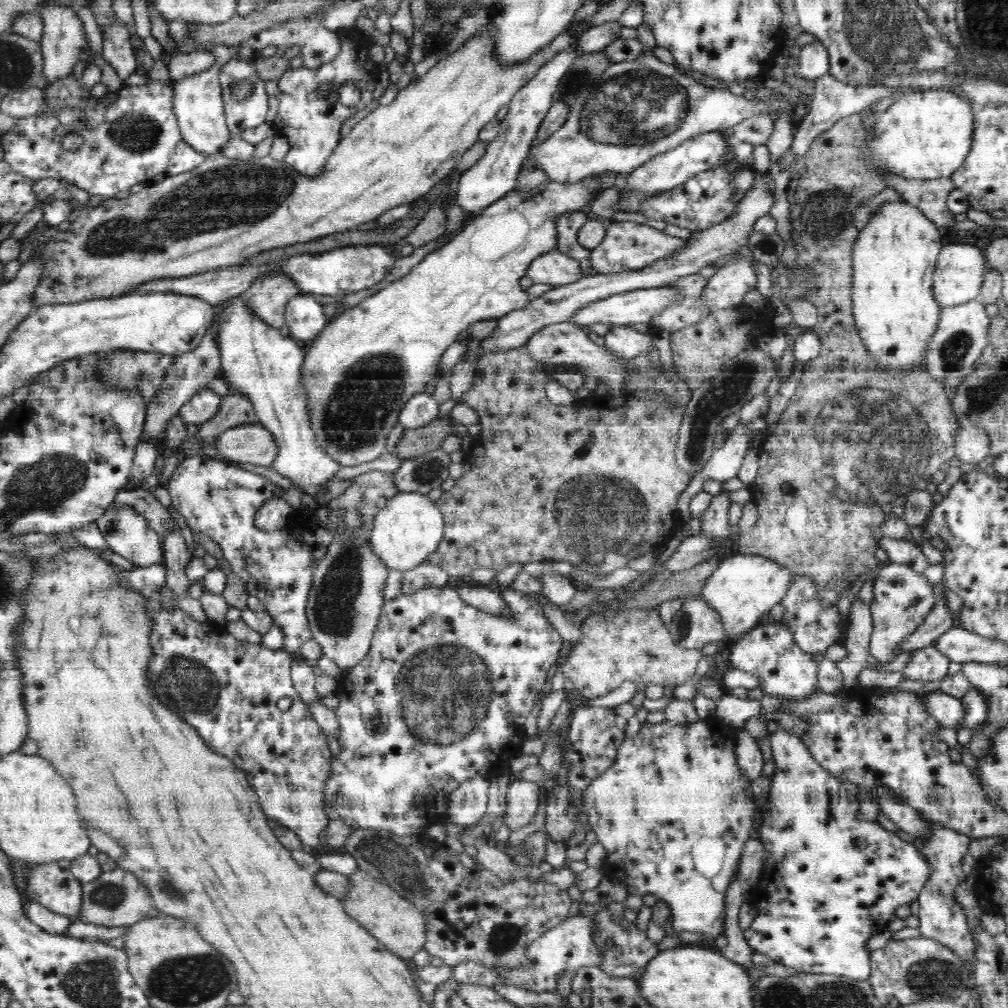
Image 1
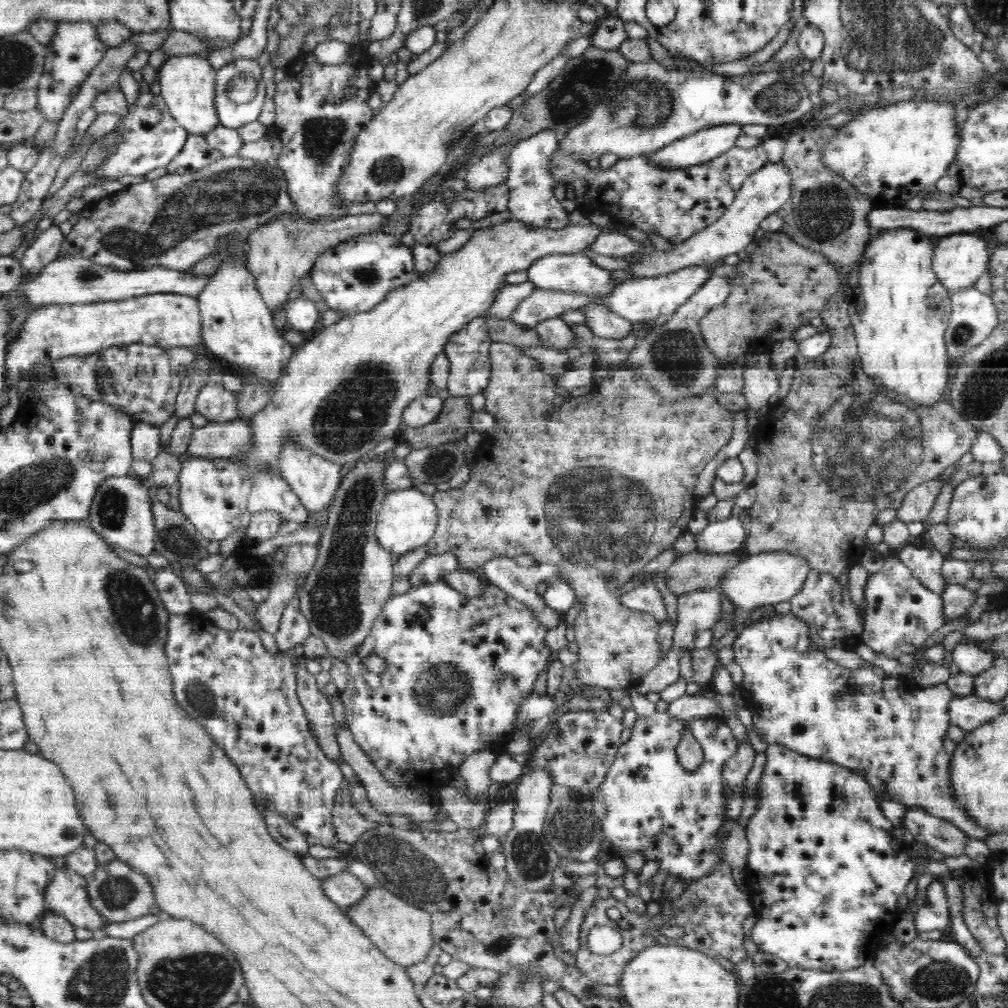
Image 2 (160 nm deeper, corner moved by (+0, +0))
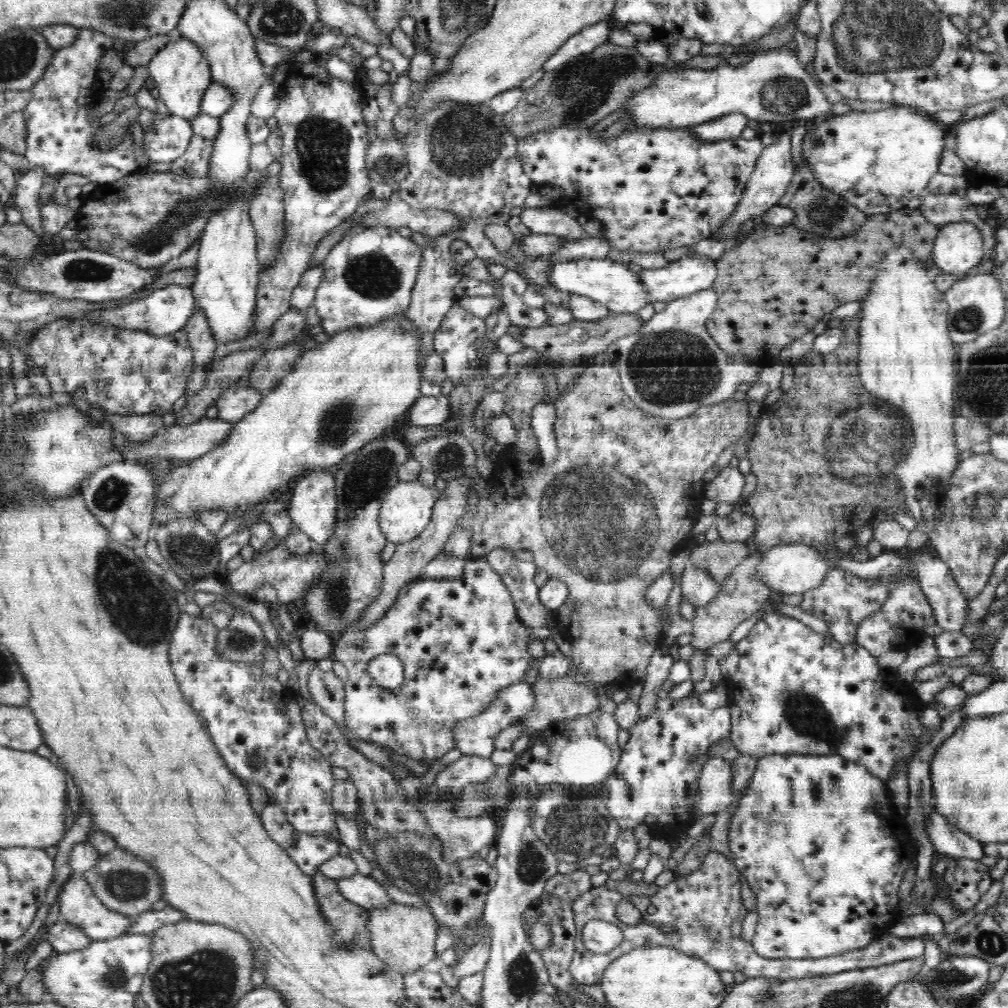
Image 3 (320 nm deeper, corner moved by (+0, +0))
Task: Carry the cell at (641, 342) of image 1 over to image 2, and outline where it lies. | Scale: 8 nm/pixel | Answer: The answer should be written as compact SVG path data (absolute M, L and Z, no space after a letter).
M602 302L583 306L585 325L590 328L595 338L626 338L632 330L628 319L604 308Z

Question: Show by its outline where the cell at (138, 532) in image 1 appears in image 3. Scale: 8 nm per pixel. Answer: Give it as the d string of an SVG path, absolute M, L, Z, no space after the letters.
M125 459L115 465L104 466L84 482L81 493L87 509L108 529L109 538L127 548L144 547L151 541L153 510L155 509L155 479L144 463Z

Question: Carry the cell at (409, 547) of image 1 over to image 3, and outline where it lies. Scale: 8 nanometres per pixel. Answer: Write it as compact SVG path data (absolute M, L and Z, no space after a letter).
M399 481L394 488L388 491L388 494L385 494L380 506L379 525L387 541L398 545L419 537L431 521L435 500L438 497L439 490L435 487L428 488L418 481Z

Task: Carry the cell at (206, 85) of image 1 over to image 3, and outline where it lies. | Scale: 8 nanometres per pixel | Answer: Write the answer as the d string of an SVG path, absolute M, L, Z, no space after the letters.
M186 37L170 39L165 47L156 52L156 56L147 65L148 74L155 80L155 95L168 107L170 114L180 115L188 120L198 117L201 110L203 94L212 78L210 65L202 57L200 47Z

